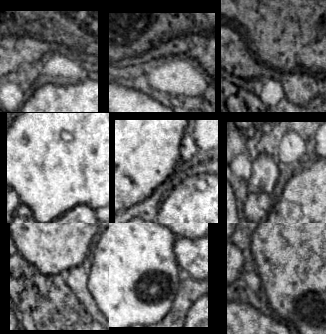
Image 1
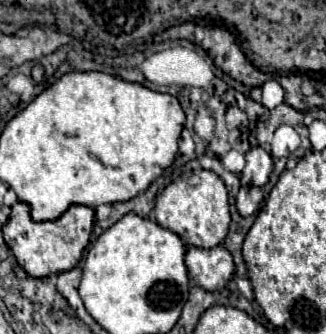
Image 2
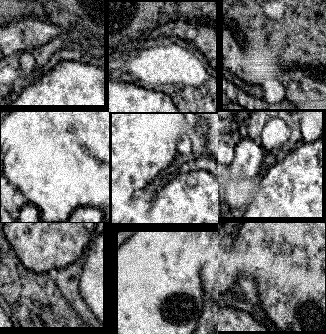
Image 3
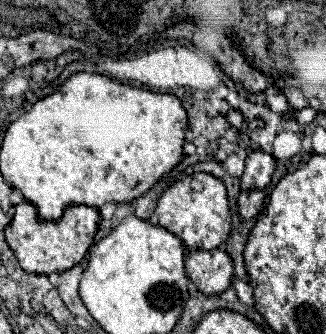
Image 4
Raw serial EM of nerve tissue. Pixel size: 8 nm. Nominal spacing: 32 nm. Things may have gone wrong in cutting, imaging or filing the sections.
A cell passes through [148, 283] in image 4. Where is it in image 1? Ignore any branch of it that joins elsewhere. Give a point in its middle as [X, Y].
[124, 274]

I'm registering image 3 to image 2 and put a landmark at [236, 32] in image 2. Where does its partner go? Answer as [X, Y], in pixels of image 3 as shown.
[235, 26]

